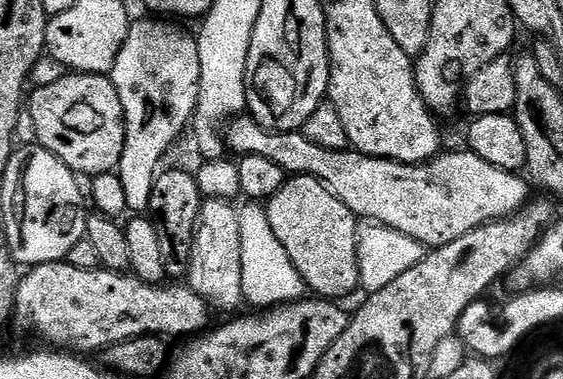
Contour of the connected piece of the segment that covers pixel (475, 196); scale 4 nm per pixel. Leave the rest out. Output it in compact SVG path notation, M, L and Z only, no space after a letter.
M243 114L235 116L225 125L224 144L227 149L235 152L235 157L260 154L260 158L272 158L276 166L280 166L290 176L314 176L325 188L355 217L366 222L383 224L385 228L396 230L413 240L419 240L427 249L433 250L448 242L456 242L460 234L468 234L468 230L479 228L493 220L503 220L513 212L519 212L526 205L532 188L519 173L505 172L492 162L484 162L476 153L469 150L463 152L446 152L426 160L422 164L401 164L395 160L377 160L375 156L365 156L362 152L347 150L324 150L324 146L316 146L316 142L308 142L305 131L272 132L263 128L253 116Z

